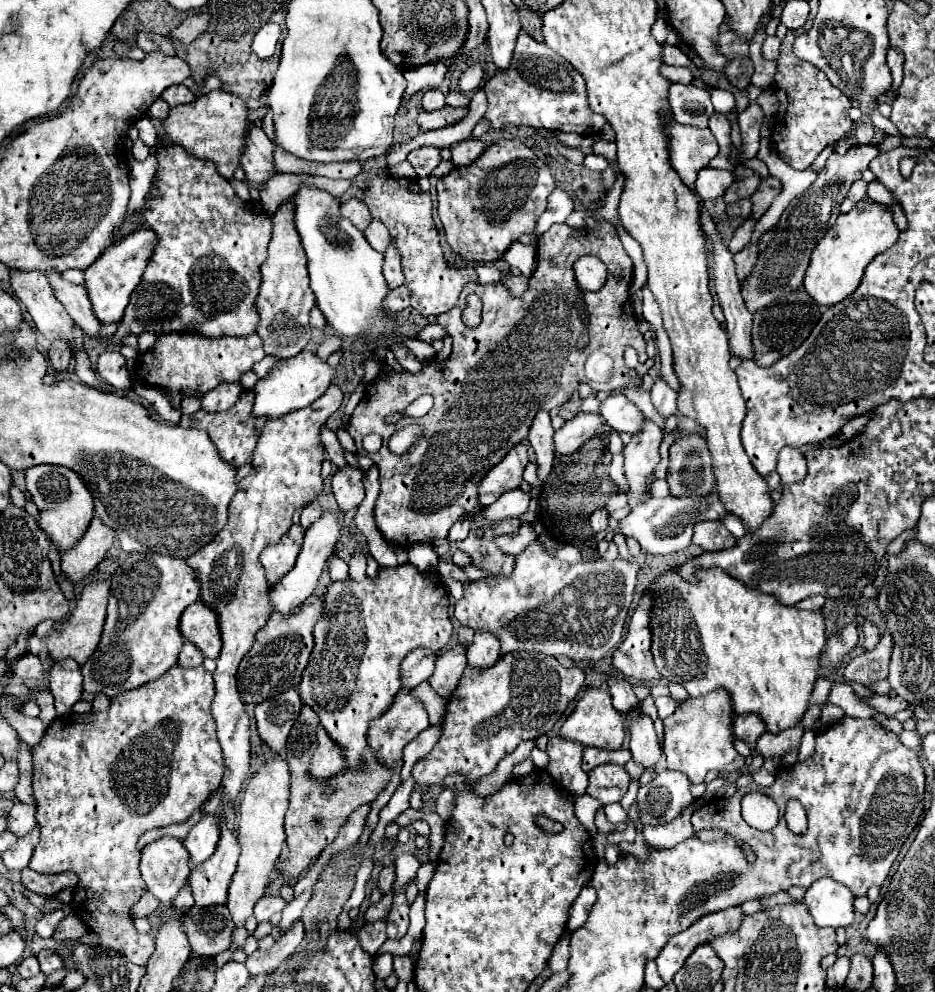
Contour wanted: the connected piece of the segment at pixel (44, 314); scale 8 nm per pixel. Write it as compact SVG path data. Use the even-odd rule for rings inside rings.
M10 270L10 284L16 296L26 306L28 314L32 316L36 330L48 340L64 338L72 346L72 352L76 354L80 348L74 344L72 338L74 322L72 318L68 318L64 306L52 294L52 286L48 286L48 278L38 270L32 272Z

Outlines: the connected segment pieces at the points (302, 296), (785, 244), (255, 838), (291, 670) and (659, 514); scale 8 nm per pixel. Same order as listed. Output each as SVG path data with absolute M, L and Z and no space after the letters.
M288 198L280 210L274 212L272 216L272 242L268 244L268 258L262 264L262 286L260 294L256 298L256 308L260 310L260 324L258 324L258 336L264 340L264 352L270 356L278 358L290 358L296 356L298 352L304 350L304 346L310 342L310 326L308 326L308 314L314 308L314 294L308 286L308 264L306 264L306 254L300 242L300 234L294 224L294 204L292 198Z
M852 146L846 154L832 152L826 160L826 166L818 174L818 180L790 202L790 206L784 210L778 224L774 226L772 242L758 258L752 274L748 274L748 282L740 282L742 298L750 312L772 304L774 298L778 298L780 294L792 294L802 286L802 278L808 268L812 250L840 216L840 202L846 198L850 186L862 176L870 160L876 156L878 150L874 146Z
M274 758L266 762L266 766L254 774L248 780L248 786L244 790L242 802L240 802L240 824L238 824L238 844L242 848L238 868L232 876L230 888L228 888L228 900L226 908L230 910L230 916L234 920L234 932L232 932L232 946L230 952L236 952L244 946L248 932L244 930L246 918L252 916L254 904L268 894L270 876L276 868L276 860L282 852L286 834L284 834L284 814L288 808L288 796L290 796L290 772L288 762Z
M312 594L304 606L298 608L294 614L272 614L270 620L262 630L258 630L254 646L250 652L242 658L238 666L238 690L244 704L260 704L268 698L276 698L276 694L282 694L284 690L296 688L300 684L302 672L308 664L308 658L312 654L314 638L312 628L320 620L320 614L324 610L324 598Z
M710 494L710 496L702 496L702 498L674 498L674 496L666 496L666 498L650 498L648 502L636 506L630 510L630 514L626 518L622 518L618 522L618 526L614 530L602 530L598 534L598 540L606 540L608 534L616 536L616 534L624 534L626 538L634 538L640 548L646 554L672 554L678 552L682 548L690 546L690 538L692 538L692 530L694 524L700 520L718 520L726 514L722 502L718 500L718 494Z

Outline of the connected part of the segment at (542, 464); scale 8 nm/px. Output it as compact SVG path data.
M540 410L534 418L534 422L530 426L530 434L528 434L528 442L534 448L538 474L542 482L536 491L543 488L554 465L554 438L552 436L554 436L554 430L550 426L550 416L548 416L548 412Z

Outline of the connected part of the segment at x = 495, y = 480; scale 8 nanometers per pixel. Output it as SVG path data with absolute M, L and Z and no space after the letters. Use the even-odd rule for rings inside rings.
M526 444L514 446L500 464L490 468L486 476L482 478L478 486L478 502L482 506L488 506L500 498L500 494L520 488L522 484L522 472L528 464L528 454L526 454Z

